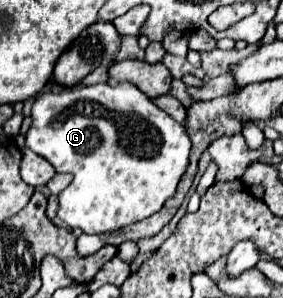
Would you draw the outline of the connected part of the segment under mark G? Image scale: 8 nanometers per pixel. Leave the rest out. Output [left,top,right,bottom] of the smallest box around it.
[25,82,191,234]

